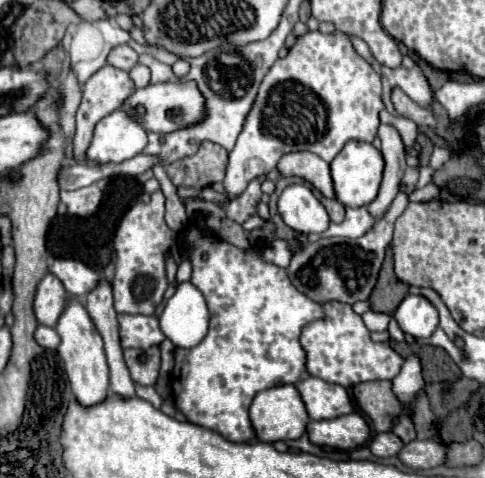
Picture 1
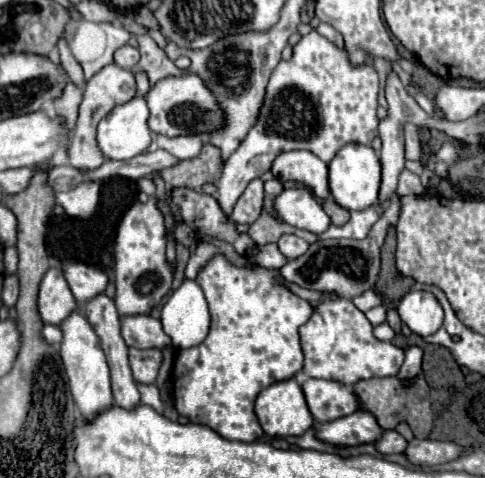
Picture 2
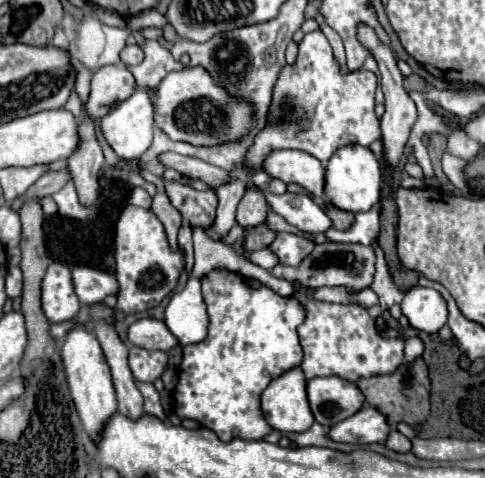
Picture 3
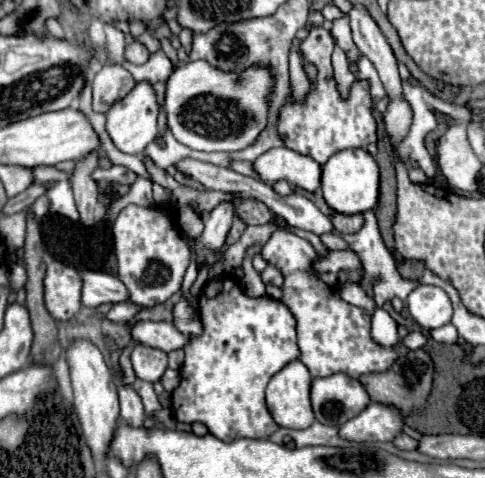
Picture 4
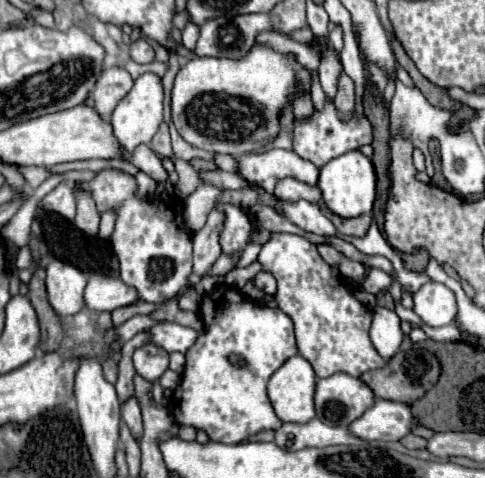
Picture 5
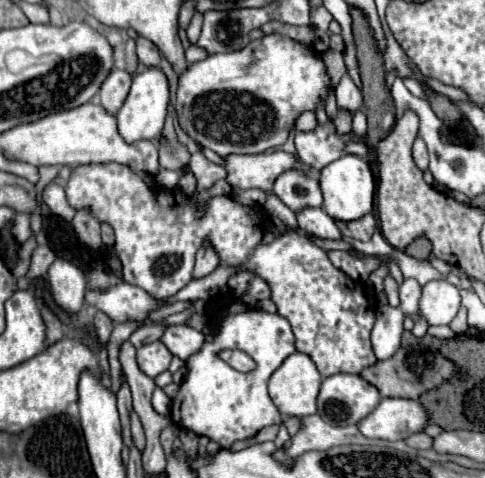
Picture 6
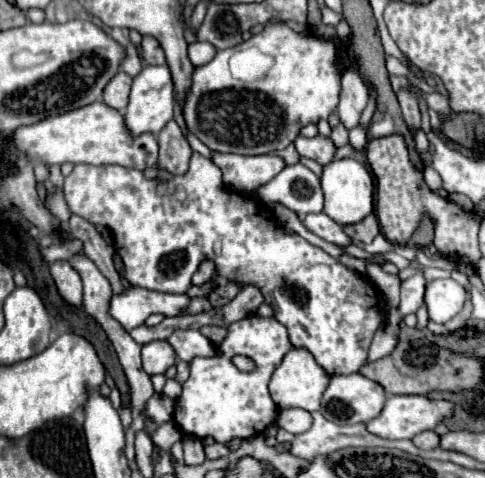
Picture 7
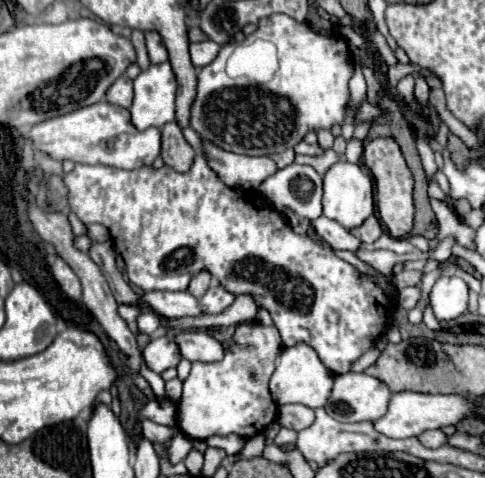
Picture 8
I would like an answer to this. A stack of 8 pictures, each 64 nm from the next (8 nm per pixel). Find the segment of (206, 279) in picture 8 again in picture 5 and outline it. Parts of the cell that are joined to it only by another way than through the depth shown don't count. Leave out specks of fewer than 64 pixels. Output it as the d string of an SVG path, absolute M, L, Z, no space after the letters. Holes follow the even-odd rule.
M212 210L208 216L208 222L202 230L196 232L194 236L194 278L202 278L206 276L214 262L220 258L222 250L218 244L218 236L222 230L222 222L224 222L224 214L220 210Z

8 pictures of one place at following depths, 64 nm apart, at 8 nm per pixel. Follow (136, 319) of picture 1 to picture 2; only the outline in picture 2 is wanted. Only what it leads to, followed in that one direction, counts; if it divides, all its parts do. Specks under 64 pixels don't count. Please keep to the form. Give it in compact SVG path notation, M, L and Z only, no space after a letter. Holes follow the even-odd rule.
M126 316L122 318L122 338L134 348L166 348L172 344L170 336L162 330L160 320L152 316Z

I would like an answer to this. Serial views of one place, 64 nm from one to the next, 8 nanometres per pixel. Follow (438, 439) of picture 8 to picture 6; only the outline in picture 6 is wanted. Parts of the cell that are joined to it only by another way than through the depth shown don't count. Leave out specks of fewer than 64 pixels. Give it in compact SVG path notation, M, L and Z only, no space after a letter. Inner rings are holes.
M424 432L412 434L412 436L406 440L406 444L412 446L412 448L416 448L416 450L428 450L428 448L432 448L432 442L434 442L434 440L432 440L428 434L424 434Z

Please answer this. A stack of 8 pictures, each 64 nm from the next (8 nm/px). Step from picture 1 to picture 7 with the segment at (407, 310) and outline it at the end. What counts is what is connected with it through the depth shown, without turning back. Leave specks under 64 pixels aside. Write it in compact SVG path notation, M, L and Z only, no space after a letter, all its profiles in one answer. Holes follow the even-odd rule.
M432 280L426 286L426 304L428 304L428 316L438 322L446 324L452 320L466 302L466 290L456 280Z

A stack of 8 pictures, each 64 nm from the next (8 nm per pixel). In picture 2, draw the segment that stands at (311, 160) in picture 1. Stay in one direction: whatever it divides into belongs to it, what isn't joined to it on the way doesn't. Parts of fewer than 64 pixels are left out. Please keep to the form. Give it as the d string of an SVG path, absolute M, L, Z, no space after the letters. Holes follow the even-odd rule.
M308 150L282 152L272 162L272 174L276 178L320 178L320 198L328 198L328 166Z

